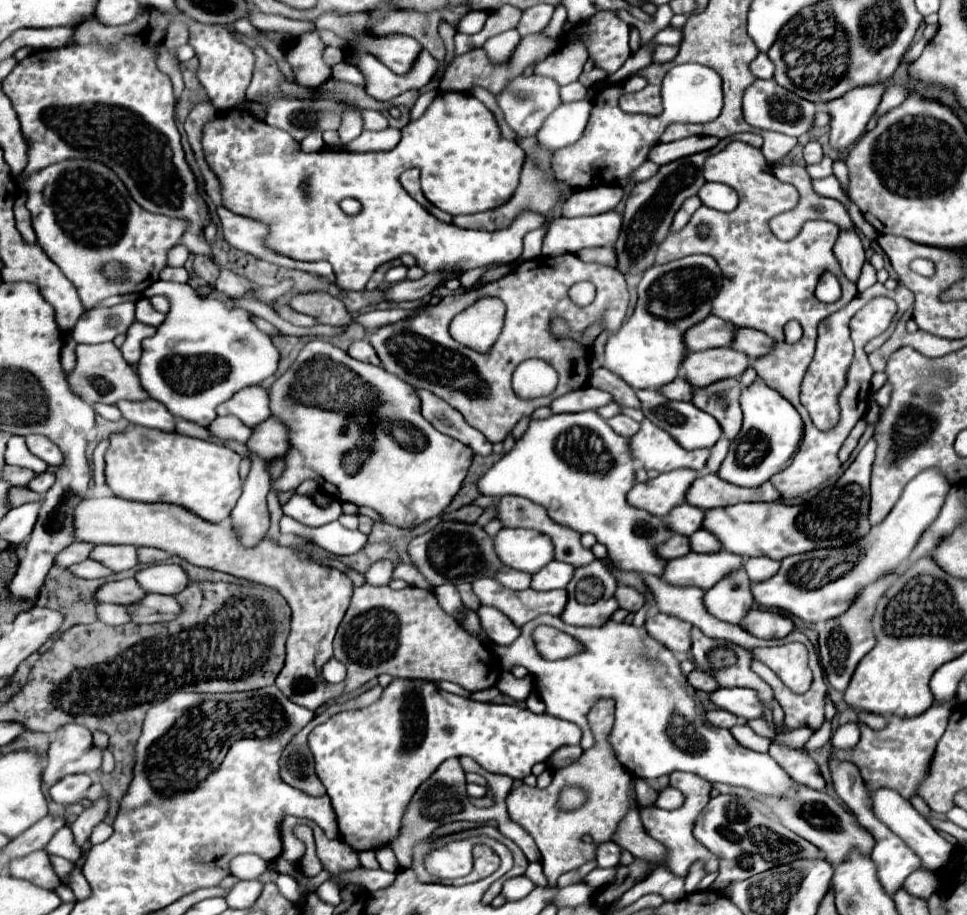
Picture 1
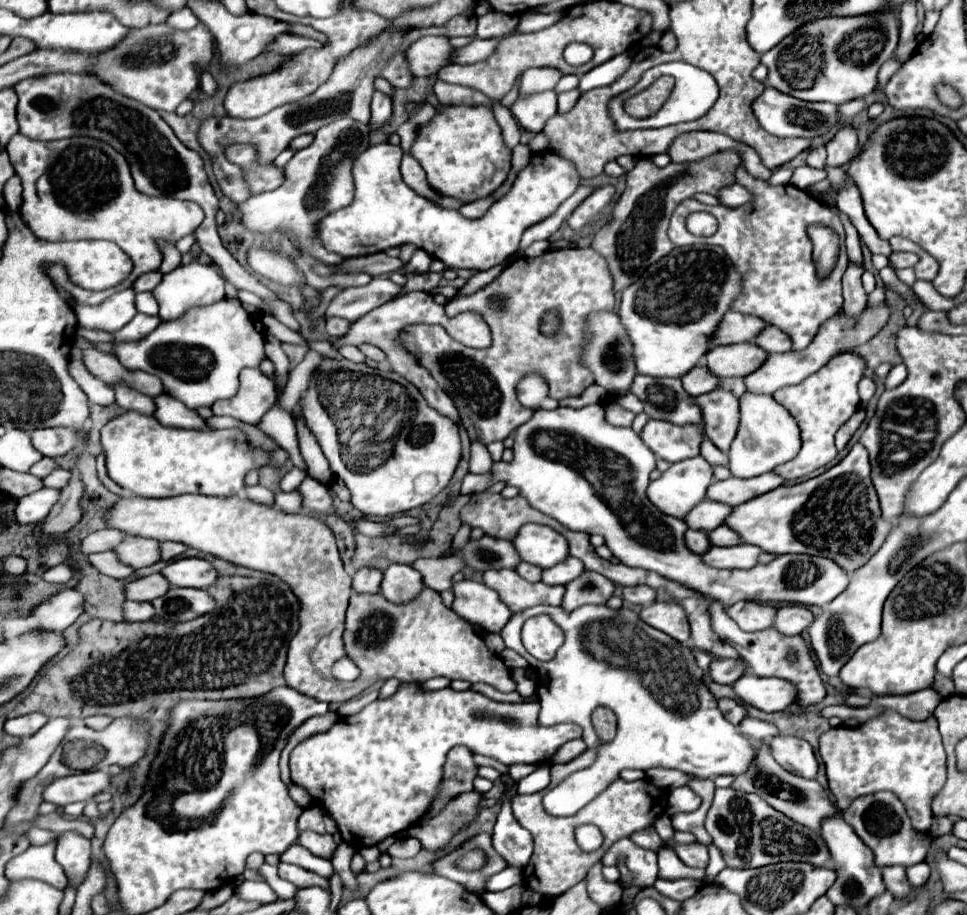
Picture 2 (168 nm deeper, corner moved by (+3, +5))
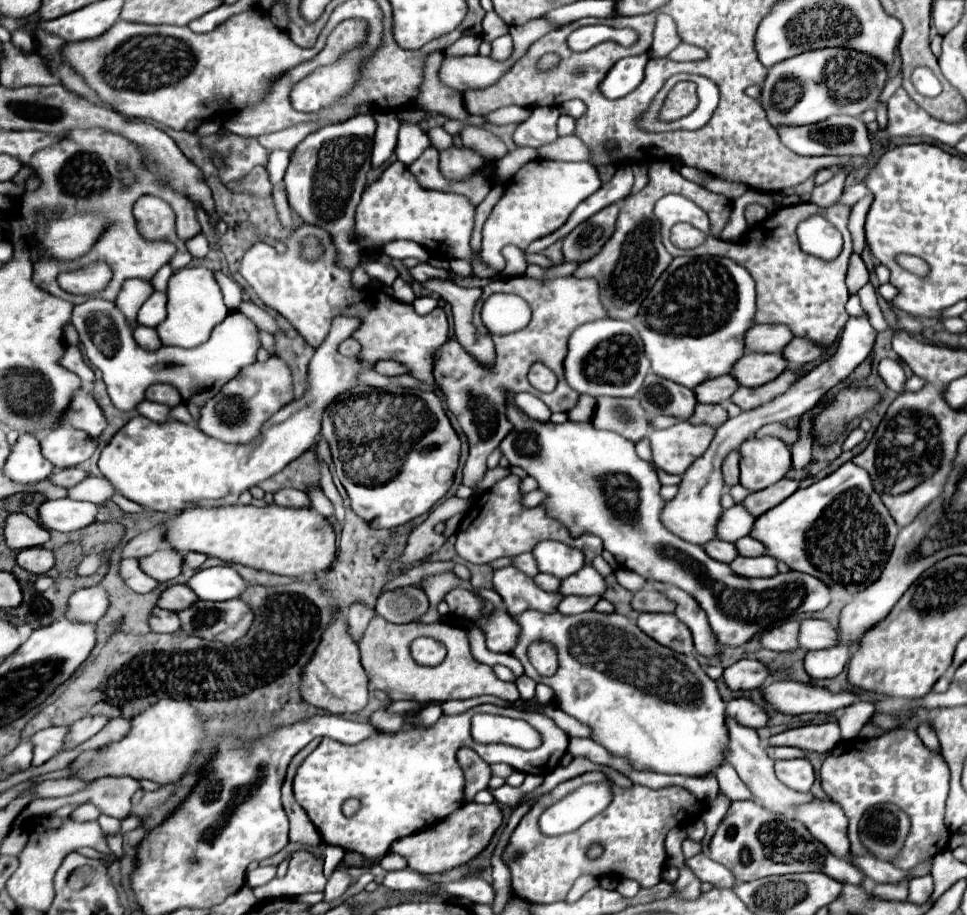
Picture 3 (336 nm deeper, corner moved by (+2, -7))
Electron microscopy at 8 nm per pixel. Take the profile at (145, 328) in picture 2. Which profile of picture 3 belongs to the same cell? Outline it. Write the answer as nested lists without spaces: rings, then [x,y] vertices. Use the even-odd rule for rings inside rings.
[[[138,326],[138,328],[134,330],[134,338],[136,338],[136,342],[138,342],[142,348],[146,348],[146,350],[158,350],[158,348],[162,346],[162,344],[160,344],[160,338],[158,338],[158,334],[156,334],[154,328]]]

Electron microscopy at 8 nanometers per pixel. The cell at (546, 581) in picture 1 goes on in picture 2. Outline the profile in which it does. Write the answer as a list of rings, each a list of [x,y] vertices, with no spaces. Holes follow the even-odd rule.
[[[565,558],[563,562],[555,564],[553,568],[549,570],[543,570],[543,576],[541,576],[541,582],[543,584],[567,584],[569,580],[577,578],[581,572],[583,572],[583,564],[577,560],[577,558]]]

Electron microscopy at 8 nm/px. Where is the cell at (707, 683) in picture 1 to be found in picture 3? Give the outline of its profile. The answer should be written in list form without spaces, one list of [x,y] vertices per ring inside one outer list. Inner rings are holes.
[[[744,658],[724,670],[724,680],[732,690],[754,690],[760,688],[770,676],[770,670],[760,660]]]

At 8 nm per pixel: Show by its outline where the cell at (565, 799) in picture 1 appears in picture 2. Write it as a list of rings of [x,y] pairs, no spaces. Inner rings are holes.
[[[533,606],[525,612],[517,612],[511,616],[509,624],[501,630],[501,638],[507,648],[519,652],[529,666],[535,670],[535,684],[537,684],[537,700],[541,704],[539,712],[539,724],[553,726],[559,722],[577,722],[583,728],[583,740],[585,744],[597,746],[597,736],[591,730],[591,712],[597,706],[607,706],[617,716],[617,734],[613,742],[599,744],[599,754],[593,766],[573,772],[561,784],[551,788],[543,798],[543,808],[551,816],[571,816],[577,810],[581,810],[585,804],[589,804],[599,792],[603,792],[624,769],[649,770],[649,768],[673,768],[681,770],[685,774],[693,774],[695,778],[715,778],[715,776],[741,776],[749,770],[753,764],[757,750],[745,738],[737,726],[729,724],[719,708],[707,686],[703,684],[701,676],[703,670],[695,664],[695,658],[691,650],[677,640],[669,638],[667,634],[651,628],[645,624],[633,610],[621,608],[611,610],[607,606],[581,606],[573,612],[565,612],[563,608],[555,606]],[[547,614],[553,618],[553,622],[565,632],[565,642],[557,650],[555,658],[549,662],[541,662],[533,658],[521,642],[521,626],[527,618]]]

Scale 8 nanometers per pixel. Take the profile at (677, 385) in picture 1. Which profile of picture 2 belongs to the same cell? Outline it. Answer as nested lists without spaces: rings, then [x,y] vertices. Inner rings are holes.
[[[695,366],[685,376],[681,376],[681,384],[689,396],[699,396],[699,394],[705,394],[705,392],[711,392],[713,388],[717,388],[717,384],[721,384],[721,380],[717,376],[713,376],[707,368]]]

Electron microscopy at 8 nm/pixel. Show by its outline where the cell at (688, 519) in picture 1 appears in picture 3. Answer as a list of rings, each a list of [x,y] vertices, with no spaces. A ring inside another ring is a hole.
[[[740,504],[722,514],[722,524],[718,524],[718,538],[726,542],[736,542],[750,534],[756,518]]]

